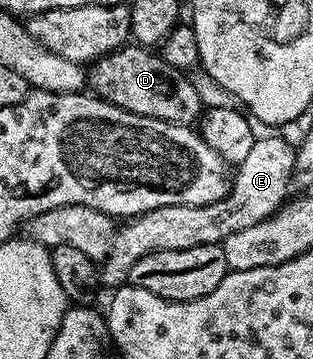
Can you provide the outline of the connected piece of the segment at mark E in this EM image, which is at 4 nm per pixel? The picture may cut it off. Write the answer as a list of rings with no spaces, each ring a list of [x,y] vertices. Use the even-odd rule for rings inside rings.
[[[258,137],[251,144],[250,154],[242,162],[236,163],[229,191],[219,200],[202,206],[164,206],[124,221],[114,233],[109,254],[100,263],[100,285],[108,288],[126,285],[134,264],[151,252],[215,246],[231,236],[231,232],[240,232],[243,228],[251,228],[251,224],[259,224],[259,220],[270,218],[290,197],[294,165],[294,143],[289,143],[285,138]]]

